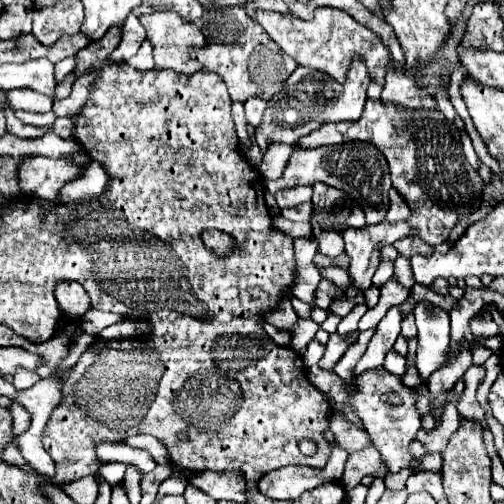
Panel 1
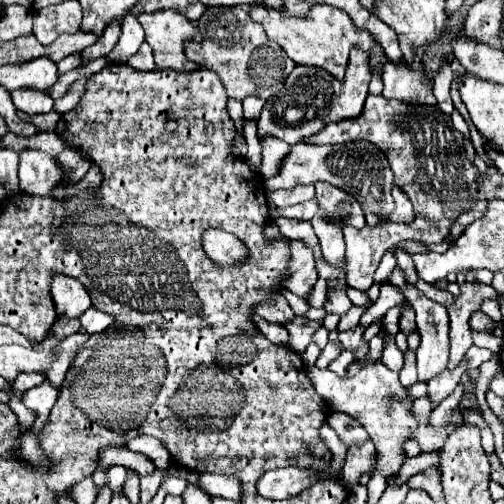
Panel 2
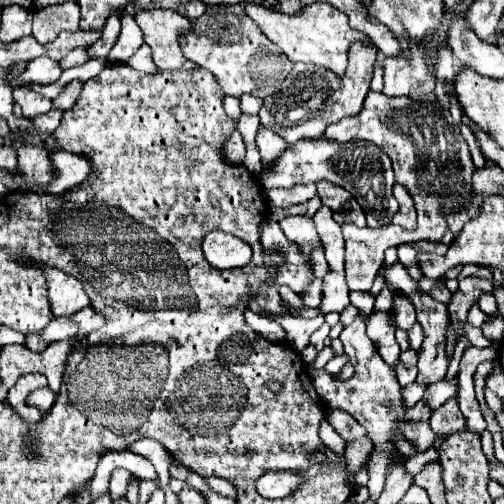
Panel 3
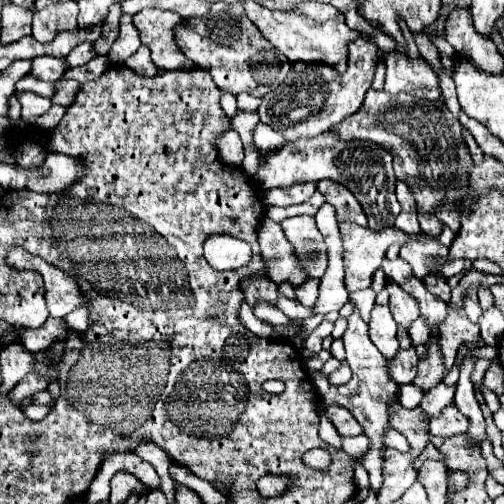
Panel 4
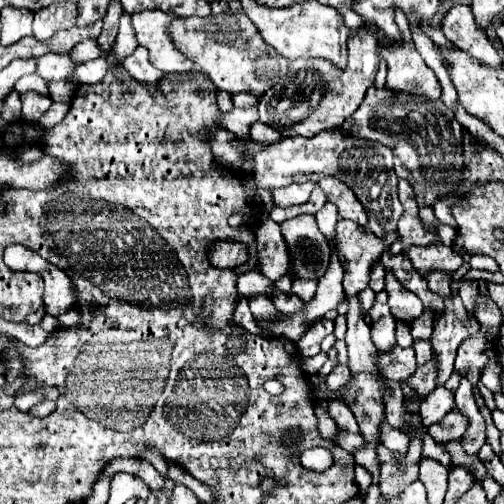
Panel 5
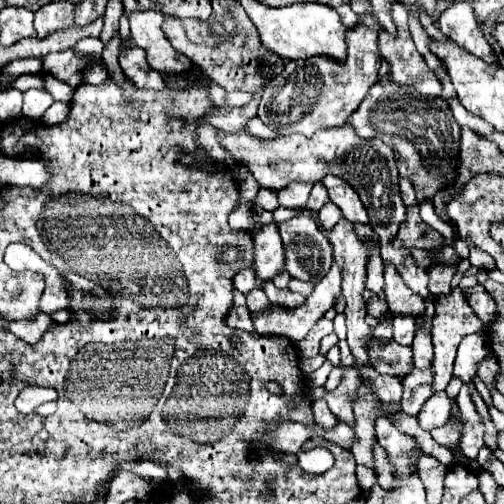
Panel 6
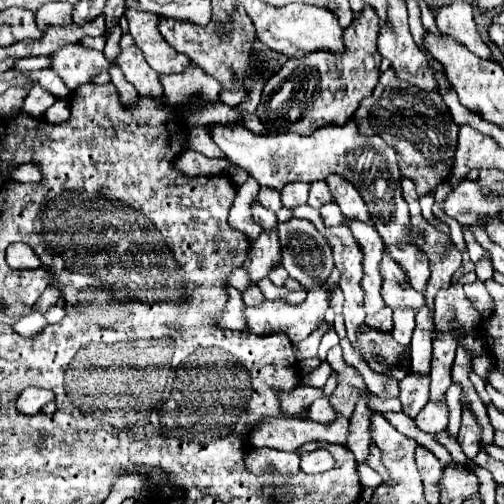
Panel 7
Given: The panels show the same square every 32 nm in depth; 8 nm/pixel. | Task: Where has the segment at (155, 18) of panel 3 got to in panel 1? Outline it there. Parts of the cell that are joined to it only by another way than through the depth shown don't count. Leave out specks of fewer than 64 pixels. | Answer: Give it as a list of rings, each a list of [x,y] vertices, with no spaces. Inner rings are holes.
[[[174,10],[152,12],[140,16],[146,28],[146,40],[154,48],[156,68],[170,68],[190,74],[188,48],[204,44],[204,34],[192,22],[182,20]]]

